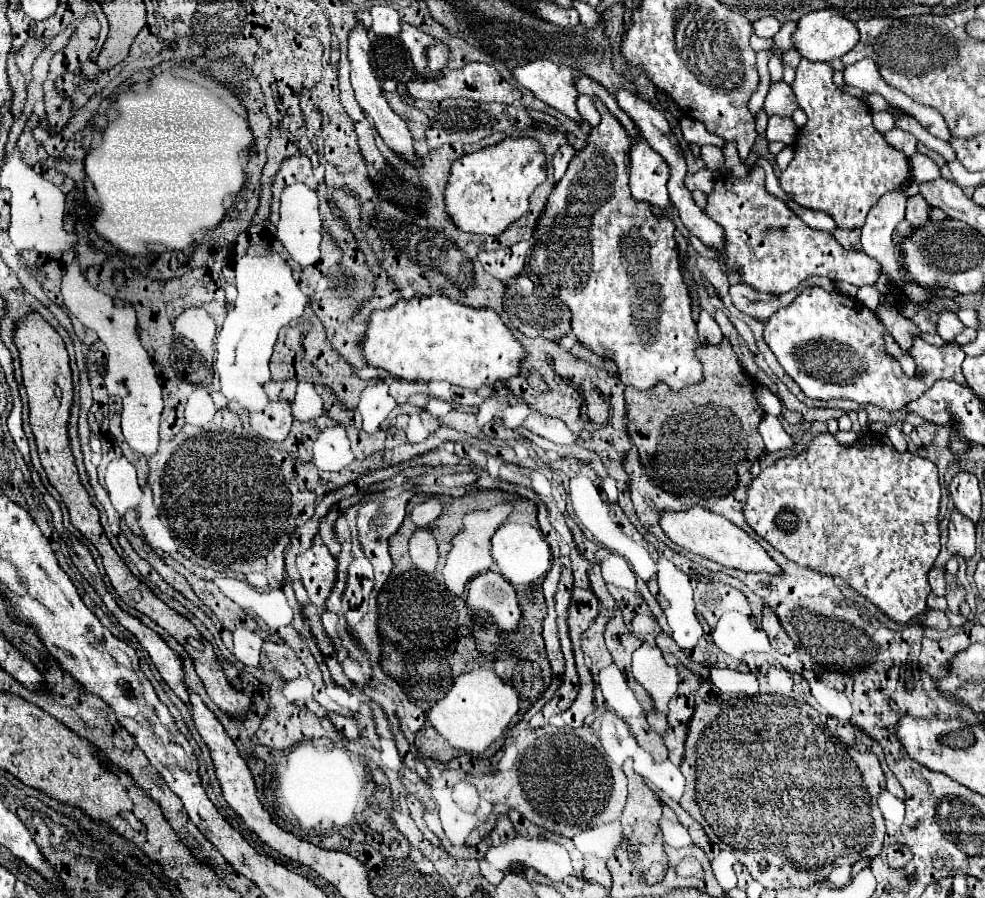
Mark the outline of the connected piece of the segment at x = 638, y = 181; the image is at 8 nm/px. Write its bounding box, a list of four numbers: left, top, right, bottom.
[630,141,670,207]

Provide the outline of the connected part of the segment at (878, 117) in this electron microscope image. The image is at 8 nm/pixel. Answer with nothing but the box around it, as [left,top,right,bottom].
[872,111,894,133]

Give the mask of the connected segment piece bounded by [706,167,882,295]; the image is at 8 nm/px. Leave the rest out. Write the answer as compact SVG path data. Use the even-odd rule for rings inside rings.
M754 167L746 177L716 177L714 191L708 195L706 213L720 223L726 233L726 251L740 269L740 283L766 293L786 293L806 277L824 275L856 287L874 285L882 265L864 251L844 249L830 233L808 227L796 213L774 199L764 189L764 169Z

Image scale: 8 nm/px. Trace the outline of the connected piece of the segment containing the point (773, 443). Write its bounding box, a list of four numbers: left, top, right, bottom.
[758,415,794,453]

